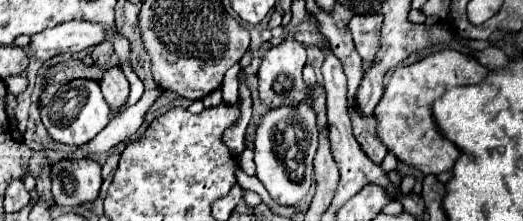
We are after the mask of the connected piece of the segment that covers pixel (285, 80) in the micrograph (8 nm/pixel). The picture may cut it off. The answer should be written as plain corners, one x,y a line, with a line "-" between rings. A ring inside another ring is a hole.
288,38
280,42
278,46
270,48
262,64
258,68
258,96
262,102
268,102
268,108
278,108
280,104
294,104
300,102
306,96
306,86
302,82
302,68
306,64
306,48
296,42
294,38

